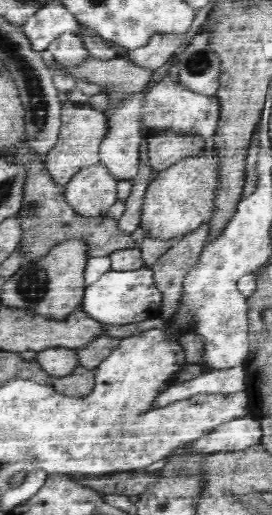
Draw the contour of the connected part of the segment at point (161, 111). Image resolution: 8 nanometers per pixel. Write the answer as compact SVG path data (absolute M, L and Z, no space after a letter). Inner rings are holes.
M166 76L151 88L143 88L137 96L123 98L119 108L109 110L106 118L107 132L99 147L100 162L117 180L132 181L139 174L139 146L155 130L183 130L183 134L209 138L217 132L220 103L215 95L201 95L185 88L180 81Z

